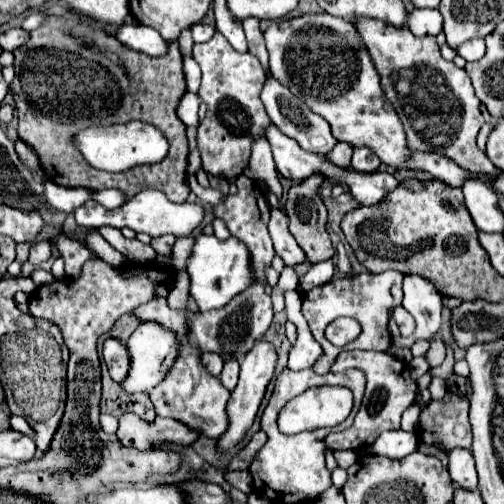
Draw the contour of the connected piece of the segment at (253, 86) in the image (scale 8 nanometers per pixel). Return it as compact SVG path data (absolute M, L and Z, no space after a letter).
M218 31L210 41L196 43L192 57L202 69L202 85L198 89L198 97L208 107L204 123L198 127L202 169L222 179L238 177L248 165L252 137L262 135L270 123L268 113L260 101L260 89L264 85L262 65L250 53L234 51Z

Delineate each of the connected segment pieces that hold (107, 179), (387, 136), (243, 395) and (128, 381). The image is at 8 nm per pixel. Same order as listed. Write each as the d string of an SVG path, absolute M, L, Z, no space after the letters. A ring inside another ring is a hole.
M46 17L44 23L30 31L28 41L18 49L24 55L36 55L36 61L16 61L16 77L10 85L14 101L16 101L16 111L18 111L18 135L20 139L34 149L34 153L40 159L40 165L44 169L44 175L48 181L62 185L62 187L86 187L86 189L108 189L114 187L122 191L126 199L132 199L136 193L142 189L158 189L162 191L172 203L184 203L188 199L190 187L186 183L186 167L188 167L188 139L186 139L186 125L178 119L176 107L182 95L186 93L186 79L182 73L182 55L178 51L178 43L170 41L168 53L164 57L148 57L146 53L132 51L124 47L114 35L106 35L104 31L92 31L88 33L100 47L108 51L116 51L122 63L126 65L126 75L118 65L108 61L104 55L94 53L86 47L82 47L72 35L70 29L78 27L76 21L68 21L66 17ZM134 119L142 119L146 123L156 125L164 137L168 137L170 143L170 153L164 161L154 163L154 165L142 165L142 167L132 167L126 173L108 173L108 171L98 171L92 169L76 149L72 149L72 133L76 129L86 129L88 125L114 125L114 123L128 123Z
M328 13L302 15L294 21L270 25L264 33L264 39L274 77L288 85L296 97L300 97L314 113L328 121L336 141L344 141L352 147L366 145L376 151L384 165L422 169L442 179L450 187L458 187L464 177L480 177L492 187L492 181L486 175L464 173L464 169L448 161L448 157L434 153L408 153L400 119L386 101L368 51L364 49L360 37L356 37L356 29L352 29L350 21L332 17ZM334 69L352 69L352 75L336 75Z
M260 337L254 345L254 349L250 349L244 359L240 361L240 379L238 379L238 385L234 387L232 391L232 397L228 401L228 415L230 415L230 427L228 431L220 437L220 449L228 449L236 443L240 443L246 435L246 431L250 429L256 413L258 413L258 407L266 395L266 387L274 375L274 369L276 369L276 361L278 361L278 351L276 347L266 341L264 337Z
M140 325L130 335L126 349L128 349L128 355L130 355L130 369L128 369L126 379L120 383L120 387L128 395L146 393L152 387L156 387L162 381L164 373L168 373L168 369L172 367L172 361L178 353L178 341L176 341L176 335L166 333L166 329L160 329L160 325Z

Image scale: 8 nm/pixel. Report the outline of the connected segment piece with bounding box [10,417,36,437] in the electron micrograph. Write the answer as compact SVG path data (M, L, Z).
M12 417L10 423L12 423L12 429L18 431L18 433L22 433L22 435L28 435L28 437L34 437L36 435L34 429L28 425L28 421L24 417Z

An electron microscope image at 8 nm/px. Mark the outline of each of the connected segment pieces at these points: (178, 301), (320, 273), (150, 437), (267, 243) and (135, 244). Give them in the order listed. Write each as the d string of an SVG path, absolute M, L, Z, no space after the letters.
M180 271L176 275L176 283L174 289L168 295L168 303L172 305L172 309L184 309L186 311L186 299L188 299L188 275L184 271Z
M322 261L320 265L314 265L306 275L300 275L298 279L298 291L308 293L310 289L324 285L332 279L334 275L334 263L332 261Z
M124 413L120 417L120 427L116 435L120 443L126 447L150 451L152 445L160 445L160 443L190 445L200 437L200 431L190 429L188 425L168 417L156 417L154 423L146 423L134 413Z
M240 175L236 179L236 187L238 187L238 191L234 195L228 195L224 199L224 203L214 207L214 215L224 219L230 233L248 245L248 249L252 253L252 265L254 267L266 267L266 265L270 265L272 255L274 255L272 253L272 241L268 235L268 215L270 215L268 201L266 201L262 189L256 185L256 181L252 181L246 175Z
M100 227L98 233L100 233L114 249L118 249L122 255L126 255L126 259L128 259L130 263L140 263L140 265L144 265L144 263L150 263L150 261L156 259L156 253L154 253L154 249L152 249L150 245L144 245L144 243L140 243L138 239L126 239L126 237L122 237L122 233L120 233L118 229L114 229L114 227Z

